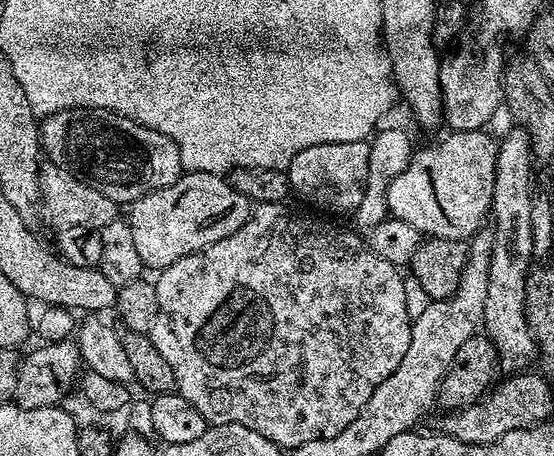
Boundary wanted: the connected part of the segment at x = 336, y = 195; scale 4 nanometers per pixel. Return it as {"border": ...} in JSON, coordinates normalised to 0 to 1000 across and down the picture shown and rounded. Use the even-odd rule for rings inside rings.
{"border":[[[603,314],[565,318],[558,327],[543,327],[514,373],[531,425],[534,419],[551,443],[605,471],[641,467],[666,414],[666,336],[661,327],[608,327]]]}

